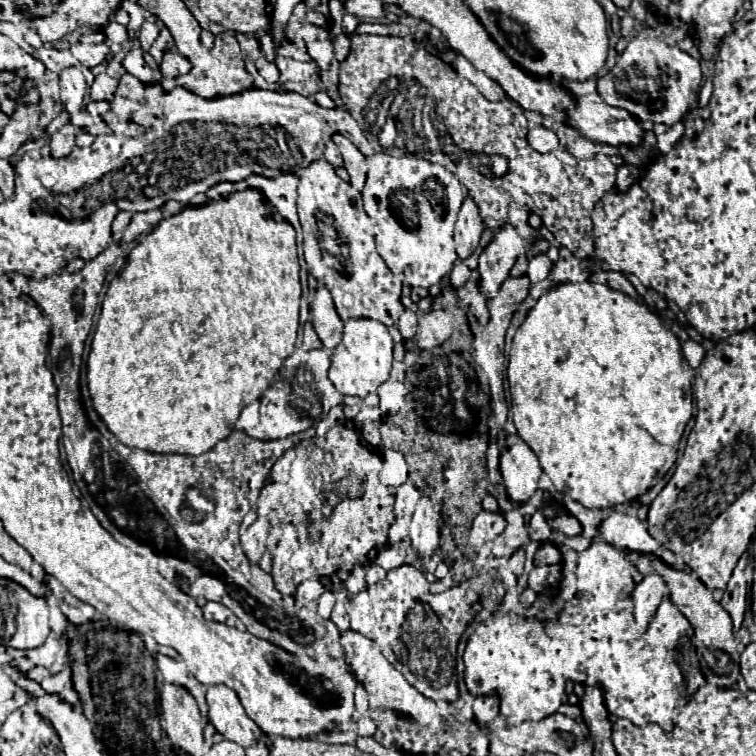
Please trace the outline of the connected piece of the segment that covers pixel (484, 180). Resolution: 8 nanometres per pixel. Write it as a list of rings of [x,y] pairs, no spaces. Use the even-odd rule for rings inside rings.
[[[360,33],[348,39],[350,53],[340,69],[338,93],[346,99],[350,115],[362,125],[376,151],[398,157],[416,155],[418,151],[418,157],[450,169],[476,203],[484,225],[492,231],[508,223],[528,235],[528,215],[538,213],[560,245],[582,259],[594,255],[592,211],[606,193],[619,191],[614,187],[616,167],[608,157],[578,159],[564,146],[548,153],[530,149],[526,139],[528,119],[522,107],[508,99],[490,103],[470,81],[424,51],[420,43]],[[416,115],[420,115],[420,127]],[[388,123],[392,123],[392,129],[388,129]],[[476,153],[504,157],[508,161],[506,175],[482,175],[474,163]]]

